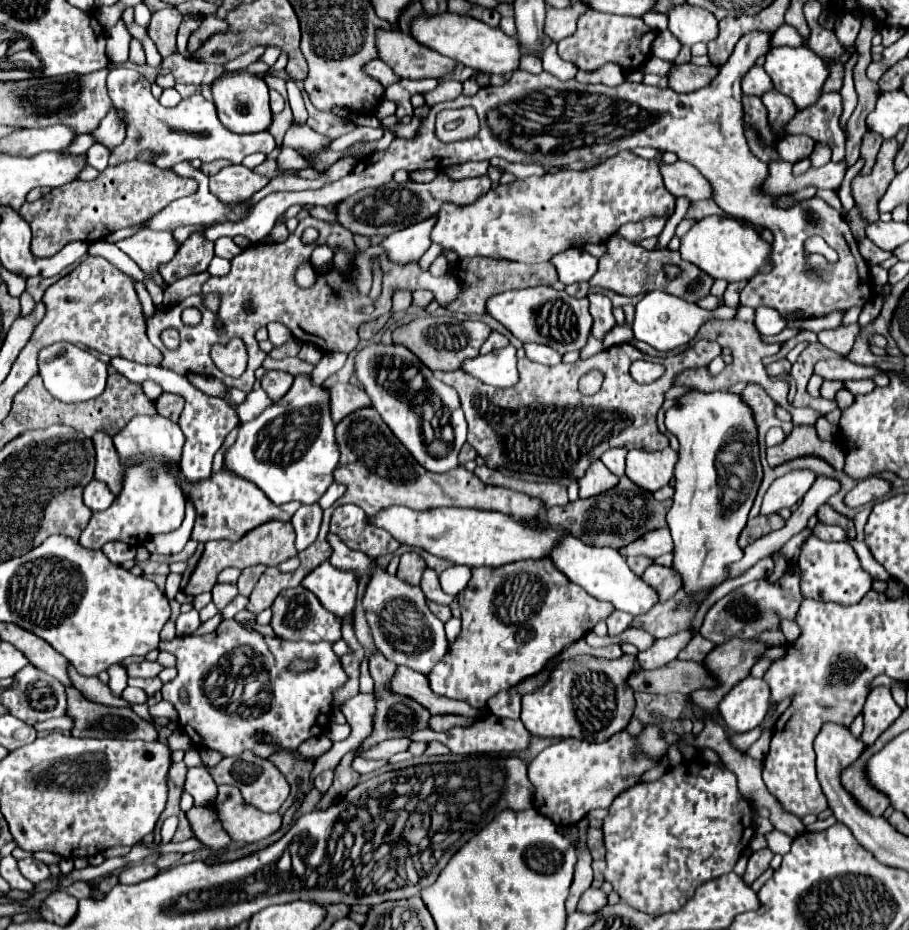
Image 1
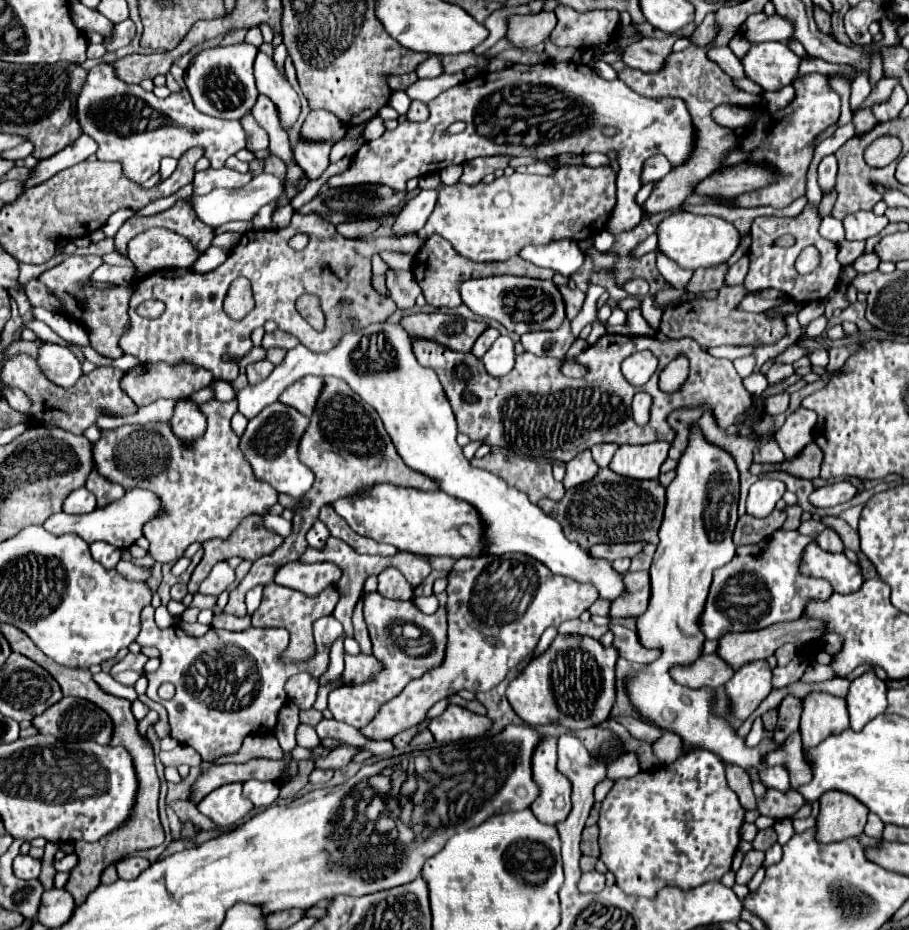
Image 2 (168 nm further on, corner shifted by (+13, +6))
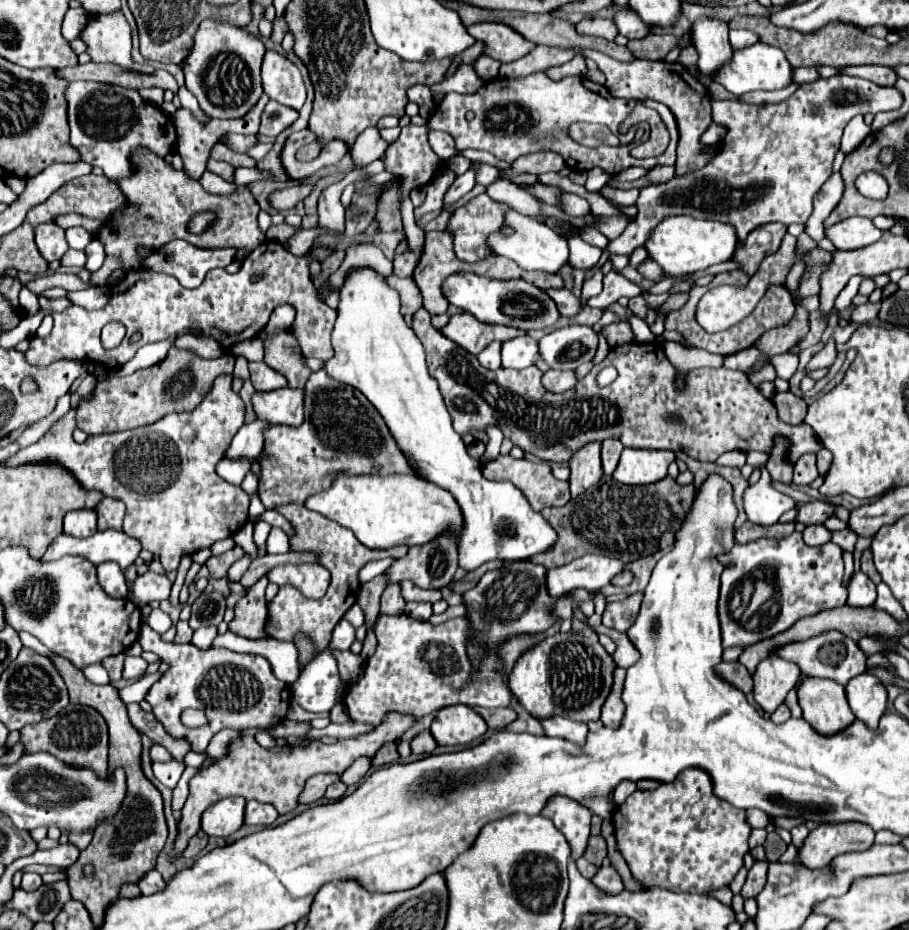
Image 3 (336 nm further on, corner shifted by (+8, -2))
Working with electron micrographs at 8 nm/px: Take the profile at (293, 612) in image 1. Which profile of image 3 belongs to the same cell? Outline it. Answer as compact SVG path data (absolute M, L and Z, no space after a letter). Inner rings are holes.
M289 504L289 506L279 506L275 508L281 516L285 516L291 526L293 526L293 536L289 536L291 552L313 552L317 562L325 566L331 572L331 584L329 590L323 598L311 600L305 598L295 586L281 586L277 596L269 602L269 622L267 622L267 632L269 636L283 640L283 642L293 642L297 634L305 634L311 638L315 646L315 654L321 654L333 636L333 628L337 622L345 616L345 612L355 604L357 592L359 592L359 570L373 560L381 560L387 556L401 558L407 552L407 546L393 546L387 550L371 550L363 546L347 528L339 526L333 520L325 520L321 514L307 510L305 506L299 504Z

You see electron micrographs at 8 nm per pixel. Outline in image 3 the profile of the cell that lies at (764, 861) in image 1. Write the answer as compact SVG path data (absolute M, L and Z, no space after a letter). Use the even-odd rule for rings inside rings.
M755 862L747 874L741 896L743 898L755 898L763 890L765 882L767 882L767 862Z

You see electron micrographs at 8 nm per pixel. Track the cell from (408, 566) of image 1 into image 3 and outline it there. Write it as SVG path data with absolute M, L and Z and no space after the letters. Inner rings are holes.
M401 582L401 592L403 592L405 600L415 600L415 602L431 602L433 604L443 598L439 590L421 590L413 582Z

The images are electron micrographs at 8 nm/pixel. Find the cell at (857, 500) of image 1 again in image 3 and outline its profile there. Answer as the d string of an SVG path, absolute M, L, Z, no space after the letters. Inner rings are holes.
M811 502L811 504L803 504L799 510L797 510L797 516L795 516L795 522L801 522L805 526L811 526L811 524L821 524L825 522L829 516L833 514L833 508L825 502Z

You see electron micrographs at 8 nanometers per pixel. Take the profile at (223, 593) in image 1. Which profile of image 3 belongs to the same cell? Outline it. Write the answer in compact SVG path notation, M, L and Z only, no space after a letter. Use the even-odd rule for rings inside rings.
M245 554L241 560L233 562L233 566L231 566L231 568L229 568L229 572L227 572L227 578L229 578L229 580L233 580L233 582L239 582L239 580L241 580L241 576L245 574L245 570L249 568L249 564L251 564L251 556L249 556L249 554Z

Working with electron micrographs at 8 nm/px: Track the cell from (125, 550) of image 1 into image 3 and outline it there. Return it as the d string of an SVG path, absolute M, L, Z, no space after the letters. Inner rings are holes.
M105 562L101 566L97 566L97 580L99 586L111 596L111 598L127 598L127 586L125 586L125 578L121 574L121 568L113 562Z

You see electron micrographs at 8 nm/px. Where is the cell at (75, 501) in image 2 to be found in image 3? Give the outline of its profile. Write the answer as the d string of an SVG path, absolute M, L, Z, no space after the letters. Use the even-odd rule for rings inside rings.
M73 510L71 514L65 514L63 524L65 534L73 538L87 538L97 532L97 514L95 510Z

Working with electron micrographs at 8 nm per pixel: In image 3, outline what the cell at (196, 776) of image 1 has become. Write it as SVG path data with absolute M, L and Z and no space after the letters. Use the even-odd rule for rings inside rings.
M169 760L169 762L153 762L153 774L155 778L165 784L167 788L175 788L177 780L181 778L185 764L177 762L177 760Z

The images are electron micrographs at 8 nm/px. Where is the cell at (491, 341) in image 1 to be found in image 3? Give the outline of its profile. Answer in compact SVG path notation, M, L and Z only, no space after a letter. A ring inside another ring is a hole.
M491 342L487 348L483 348L477 354L477 360L481 362L481 366L485 366L487 370L499 370L501 368L501 344L499 342Z

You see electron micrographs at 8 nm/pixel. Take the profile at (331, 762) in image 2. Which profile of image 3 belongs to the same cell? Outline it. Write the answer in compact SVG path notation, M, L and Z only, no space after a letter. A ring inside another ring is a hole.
M317 774L317 776L309 778L297 802L299 804L313 804L313 802L321 800L325 796L325 788L337 780L339 780L339 776L335 776L335 774Z

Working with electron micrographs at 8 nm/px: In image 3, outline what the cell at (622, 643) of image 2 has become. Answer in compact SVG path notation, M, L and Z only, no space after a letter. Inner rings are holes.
M602 624L599 626L592 626L592 628L597 634L606 634L615 641L617 650L615 650L615 654L613 654L613 662L615 662L619 668L629 668L629 666L633 666L633 664L637 662L637 658L639 658L637 648L629 642L629 638L627 638L625 632L607 628Z

